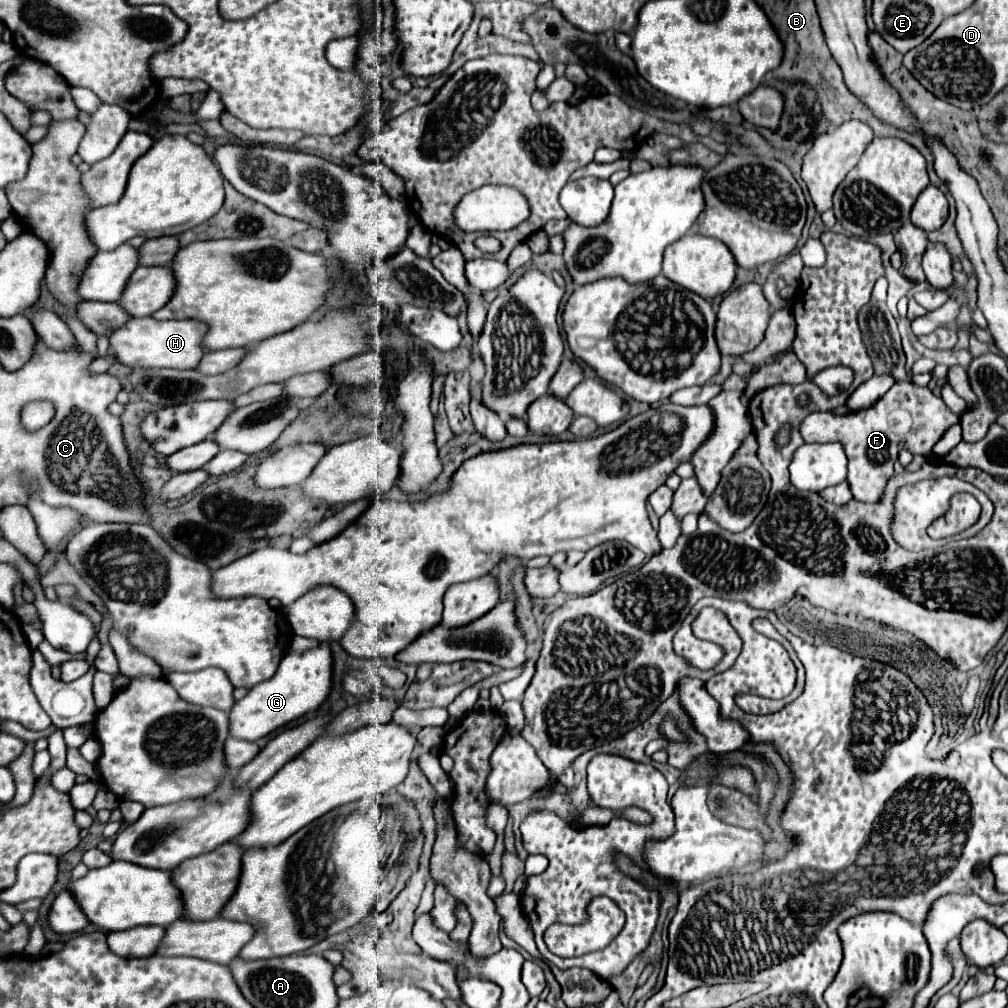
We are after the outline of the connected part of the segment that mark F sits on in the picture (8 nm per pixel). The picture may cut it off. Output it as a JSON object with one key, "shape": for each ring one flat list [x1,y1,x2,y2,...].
{"shape":[[897,382,883,398,879,398,873,406,865,408,865,410,857,410,857,412,849,412,845,416,833,416,829,412,813,412,811,416,807,416,801,424,801,436,805,442,839,442,845,448,845,454,849,458,849,474,847,474,847,482,851,486,853,498,859,502,869,502,869,504,877,504,883,498,885,486,889,482,889,478,893,476,893,464,897,460,899,450,903,448,903,424,911,420,915,422,911,426,911,450,919,450,919,454,931,454,935,442,943,436,943,432,953,426,953,412,945,406,945,402,941,400,941,396,935,396,927,386,915,386,911,382]]}

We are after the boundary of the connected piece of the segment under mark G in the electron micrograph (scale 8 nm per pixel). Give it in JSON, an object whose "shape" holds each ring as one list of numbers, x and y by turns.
{"shape":[[327,642,305,652,287,654,271,680,253,686,245,698,237,700,229,712,229,732,233,738,255,742,277,728,315,712,331,694,333,686,333,654]]}

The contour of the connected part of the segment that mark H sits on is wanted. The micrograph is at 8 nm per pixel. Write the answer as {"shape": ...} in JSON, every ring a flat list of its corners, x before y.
{"shape":[[131,318,127,324,117,328,109,336,109,350,117,358,119,364,125,364,129,368,195,368,205,354,201,348,201,338,205,334,205,324,197,320,165,320,159,322,155,318]]}

